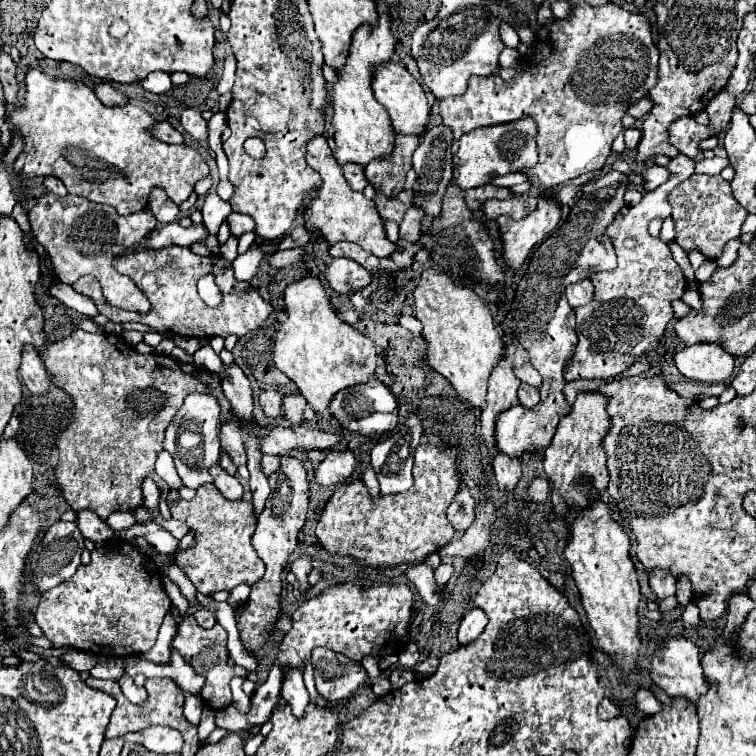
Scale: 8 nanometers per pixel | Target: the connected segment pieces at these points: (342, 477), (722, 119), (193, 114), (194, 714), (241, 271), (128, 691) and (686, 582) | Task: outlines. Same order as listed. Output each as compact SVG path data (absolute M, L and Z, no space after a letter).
M328 451L324 461L314 467L314 481L320 487L338 485L350 479L358 461L354 459L352 451Z
M720 91L720 95L716 95L716 99L712 99L712 103L708 103L708 107L706 107L706 113L710 115L708 127L712 127L714 135L718 135L722 129L728 127L734 105L736 105L736 99L726 91Z
M184 109L182 115L180 115L180 123L182 123L182 127L184 127L196 141L206 141L206 139L208 139L206 121L202 119L200 111L196 111L196 109Z
M184 693L186 697L186 703L184 703L184 717L188 719L188 723L192 725L198 725L200 723L200 715L202 715L202 699L198 699L196 695L190 695L190 693Z
M248 249L246 253L238 255L234 261L232 261L232 267L234 267L234 275L236 279L240 281L250 281L258 267L264 263L264 253L260 249Z
M124 673L124 675L118 679L118 685L120 685L120 689L122 689L122 693L126 695L128 701L132 701L132 703L136 703L136 705L142 705L142 703L146 701L146 691L144 691L144 687L136 687L134 681L132 681L132 677L128 677L128 673Z
M680 575L676 579L676 599L680 605L688 605L692 599L692 587L690 587L690 579Z

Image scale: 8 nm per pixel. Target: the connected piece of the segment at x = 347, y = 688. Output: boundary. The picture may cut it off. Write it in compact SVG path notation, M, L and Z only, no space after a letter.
M315 648L310 661L314 665L316 689L328 703L348 699L358 687L366 683L368 675L358 661L352 661L330 649Z

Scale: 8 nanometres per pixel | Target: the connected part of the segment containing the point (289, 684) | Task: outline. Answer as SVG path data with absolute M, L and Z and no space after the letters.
M284 665L282 671L284 671L286 677L284 677L284 683L282 683L282 689L280 689L280 697L284 701L288 701L288 705L292 707L292 713L296 717L300 717L300 715L304 715L304 709L310 701L308 691L306 691L304 681L302 681L302 671L292 667L292 665Z

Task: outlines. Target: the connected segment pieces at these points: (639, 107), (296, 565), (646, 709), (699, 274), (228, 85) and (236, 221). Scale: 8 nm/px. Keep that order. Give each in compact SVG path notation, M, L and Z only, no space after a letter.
M644 97L644 99L640 99L638 103L630 105L626 113L628 113L630 117L634 117L634 119L644 119L644 117L650 113L650 109L652 109L652 101L650 101L648 97Z
M298 557L298 559L288 563L288 571L292 571L298 577L302 587L308 587L308 573L310 573L310 569L312 569L312 565L310 565L308 557Z
M641 688L637 692L635 703L637 708L647 715L653 715L662 708L662 703L660 703L660 701L654 697L654 694L647 688Z
M716 260L705 261L696 271L695 278L699 283L708 281L712 273L717 269Z
M228 55L226 63L224 63L224 75L222 75L216 86L216 90L220 95L231 91L235 82L235 73L236 59L234 59L234 55Z
M230 213L228 219L226 219L226 223L228 223L230 233L234 237L240 237L242 233L252 231L252 227L254 227L254 219L250 219L248 215L242 215L242 213Z

